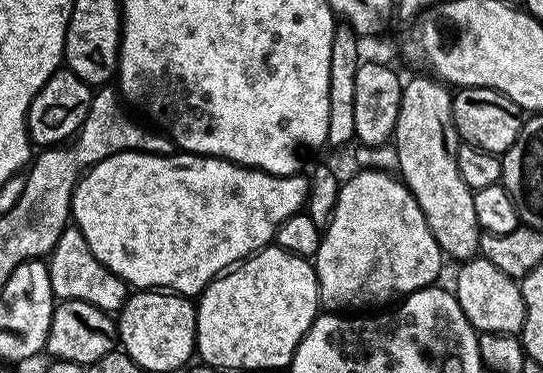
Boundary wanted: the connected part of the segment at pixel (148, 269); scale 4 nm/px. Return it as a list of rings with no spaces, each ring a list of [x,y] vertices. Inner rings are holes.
[[[172,151],[166,155],[161,153],[115,153],[111,157],[107,157],[104,161],[98,161],[96,165],[90,166],[80,176],[79,180],[75,183],[75,190],[71,196],[71,217],[73,218],[74,228],[81,231],[81,235],[85,239],[85,243],[89,243],[89,251],[91,254],[102,263],[109,271],[113,271],[113,275],[117,275],[126,285],[135,291],[170,291],[178,293],[180,295],[198,295],[215,280],[216,277],[220,276],[224,271],[230,270],[236,263],[242,262],[244,259],[251,256],[252,253],[259,252],[260,249],[268,248],[274,242],[275,232],[281,227],[281,223],[285,223],[285,219],[289,219],[295,213],[304,212],[307,204],[307,187],[309,181],[306,176],[294,173],[288,177],[282,177],[281,175],[273,175],[272,173],[266,173],[260,169],[249,169],[245,165],[236,165],[233,161],[224,161],[222,157],[205,157],[197,153],[185,153],[182,151]]]

